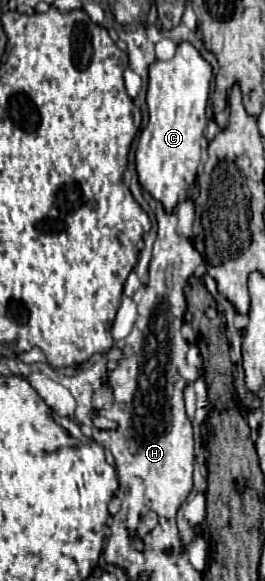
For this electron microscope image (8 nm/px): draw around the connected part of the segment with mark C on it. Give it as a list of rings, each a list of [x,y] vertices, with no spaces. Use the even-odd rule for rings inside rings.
[[[191,42],[177,44],[173,60],[161,62],[155,60],[149,66],[149,86],[147,86],[147,106],[149,106],[149,124],[141,132],[135,164],[141,186],[159,200],[167,212],[175,208],[179,200],[185,198],[191,190],[191,184],[197,174],[201,158],[201,138],[207,124],[205,108],[209,98],[211,82],[211,64],[199,54]]]

